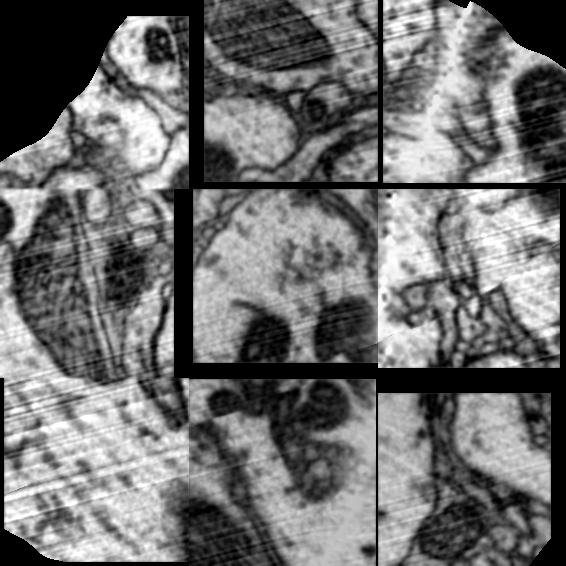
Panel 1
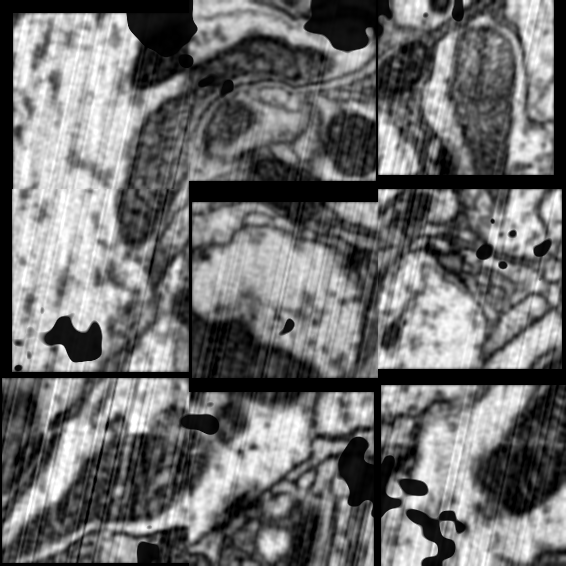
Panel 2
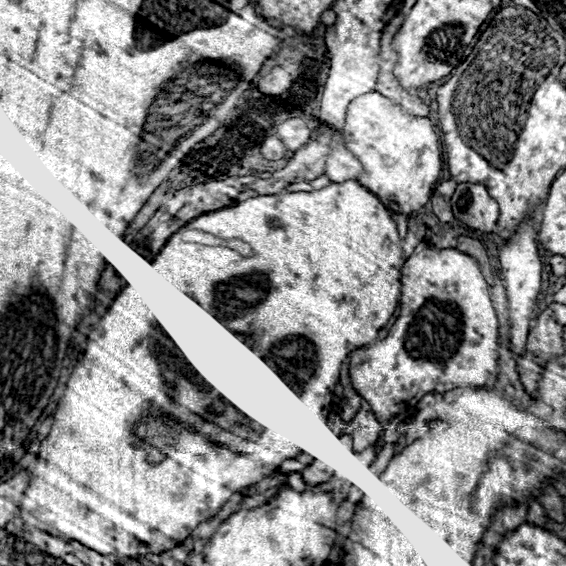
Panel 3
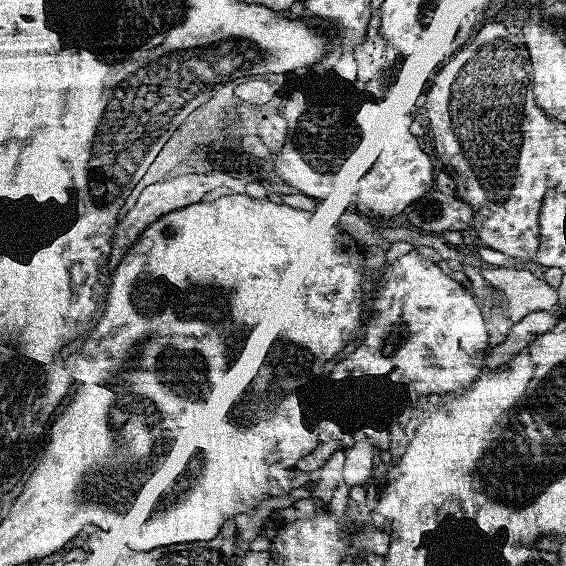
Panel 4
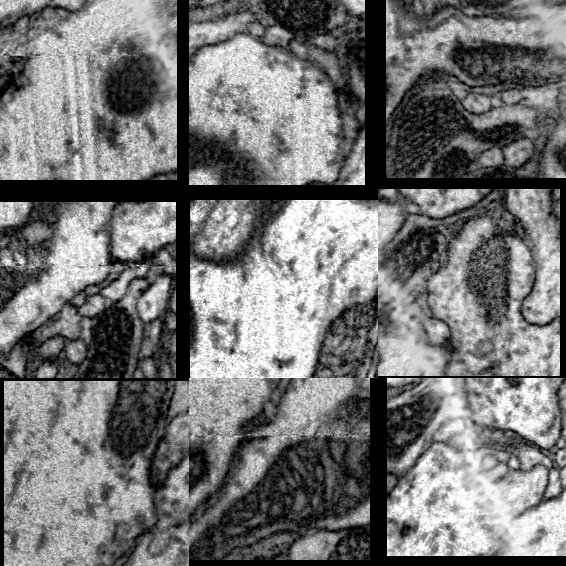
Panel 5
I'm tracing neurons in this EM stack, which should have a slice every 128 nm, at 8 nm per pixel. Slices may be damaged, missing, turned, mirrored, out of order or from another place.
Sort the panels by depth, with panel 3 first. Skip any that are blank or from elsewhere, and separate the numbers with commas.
3, 1, 4, 2, 5

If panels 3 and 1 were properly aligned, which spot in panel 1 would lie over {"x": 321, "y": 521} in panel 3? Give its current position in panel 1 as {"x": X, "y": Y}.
{"x": 507, "y": 354}

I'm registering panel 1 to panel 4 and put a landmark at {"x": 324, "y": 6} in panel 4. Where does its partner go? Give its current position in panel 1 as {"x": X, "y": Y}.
{"x": 85, "y": 111}

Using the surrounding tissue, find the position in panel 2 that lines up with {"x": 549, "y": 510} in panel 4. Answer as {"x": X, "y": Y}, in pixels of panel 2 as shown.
{"x": 554, "y": 516}

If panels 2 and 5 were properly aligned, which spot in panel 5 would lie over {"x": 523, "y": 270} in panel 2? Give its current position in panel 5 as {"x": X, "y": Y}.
{"x": 533, "y": 451}

